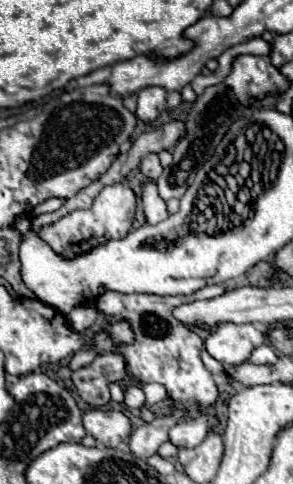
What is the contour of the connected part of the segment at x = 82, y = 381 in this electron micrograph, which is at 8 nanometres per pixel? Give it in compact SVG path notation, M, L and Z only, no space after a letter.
M102 354L90 366L72 374L72 382L78 388L82 400L90 406L104 406L110 402L108 384L124 380L124 358L120 354Z

